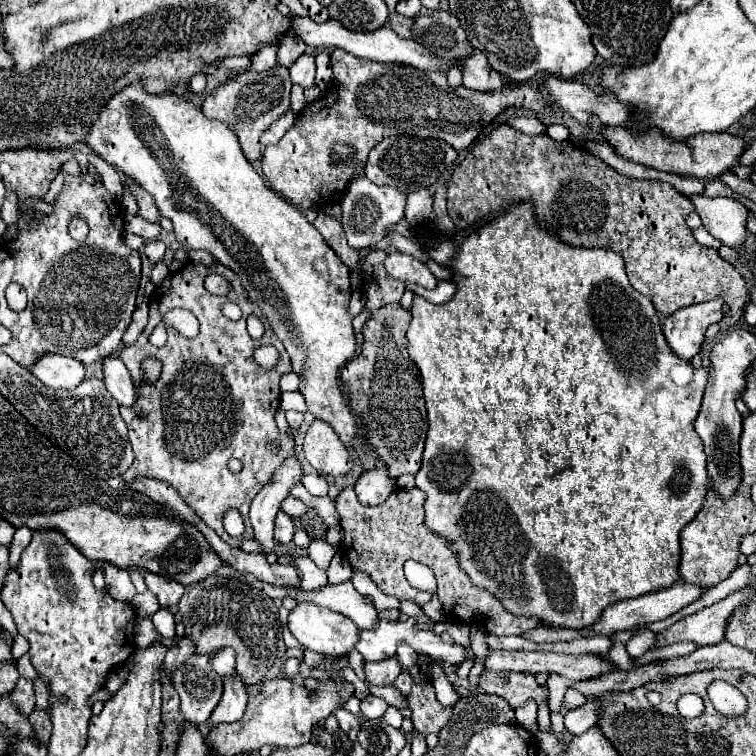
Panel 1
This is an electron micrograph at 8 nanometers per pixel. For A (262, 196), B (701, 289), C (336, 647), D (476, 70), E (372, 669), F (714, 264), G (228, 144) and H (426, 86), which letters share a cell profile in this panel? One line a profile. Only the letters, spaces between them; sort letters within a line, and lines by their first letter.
A G
B F
C
D
E
H

